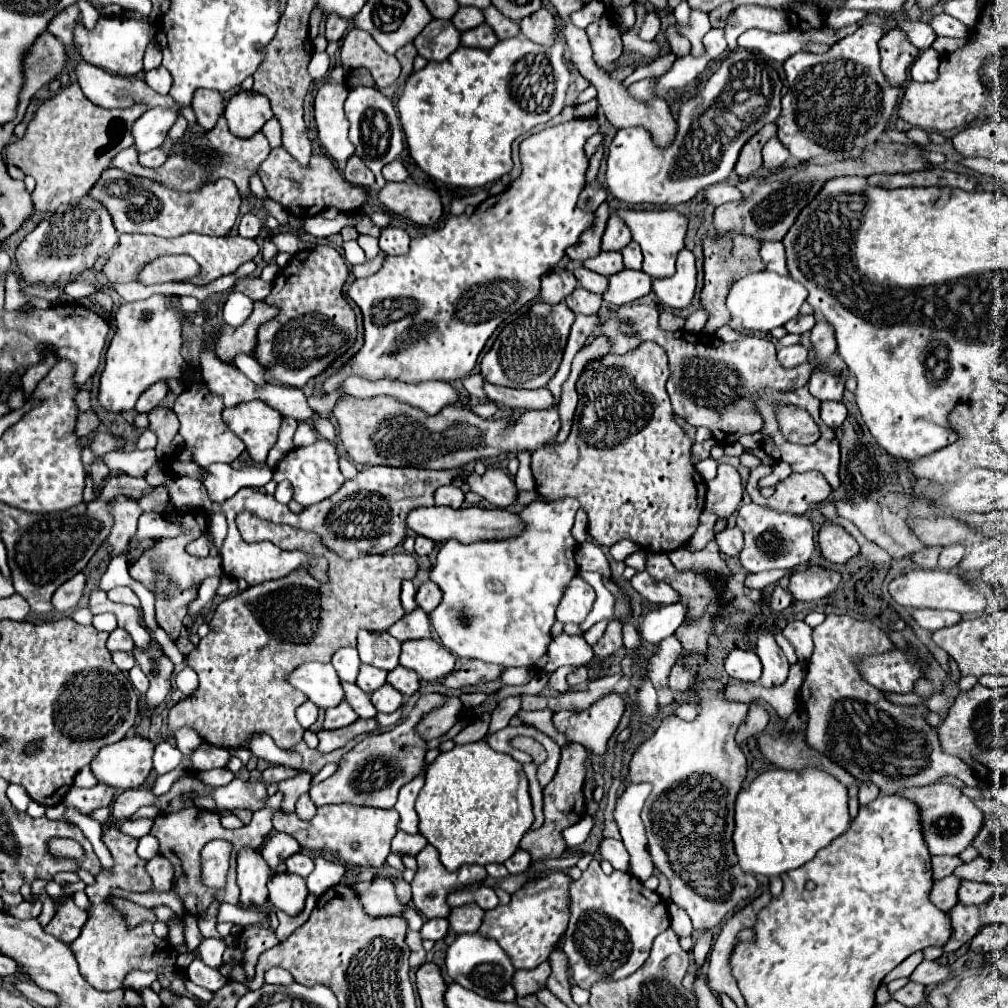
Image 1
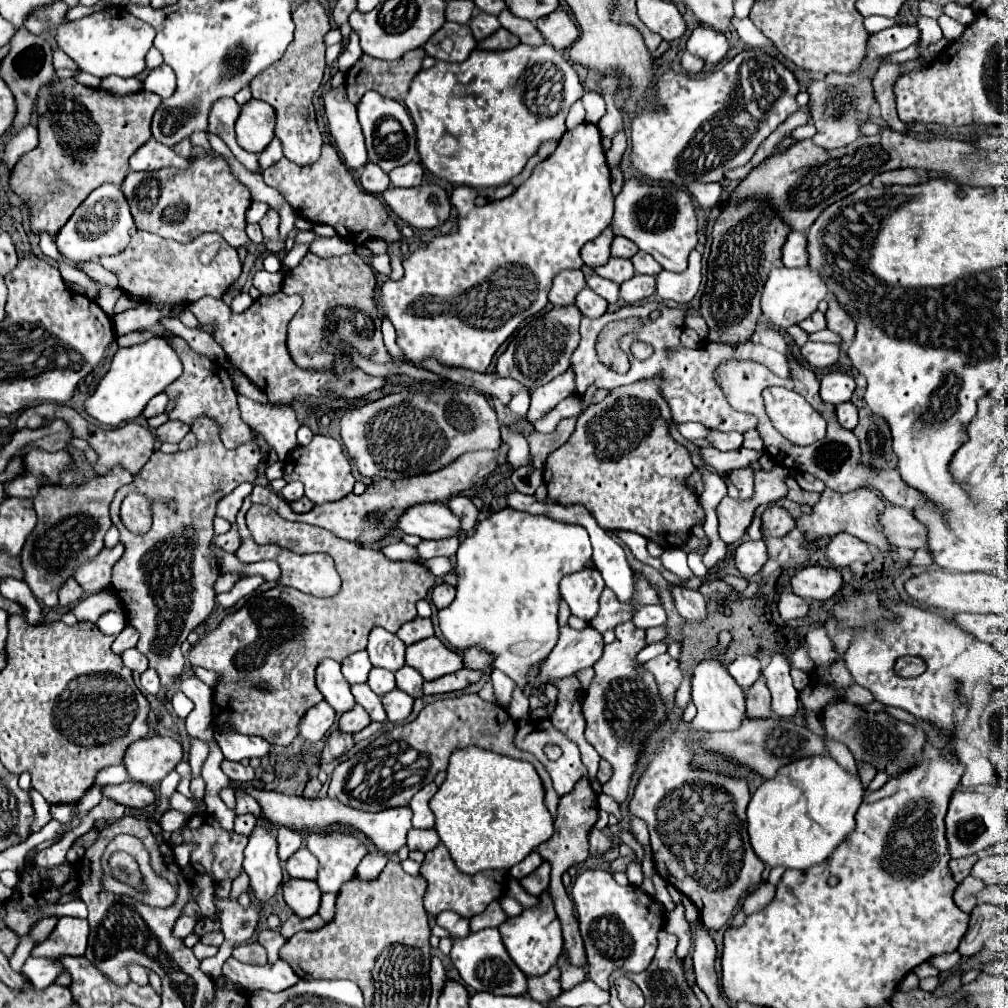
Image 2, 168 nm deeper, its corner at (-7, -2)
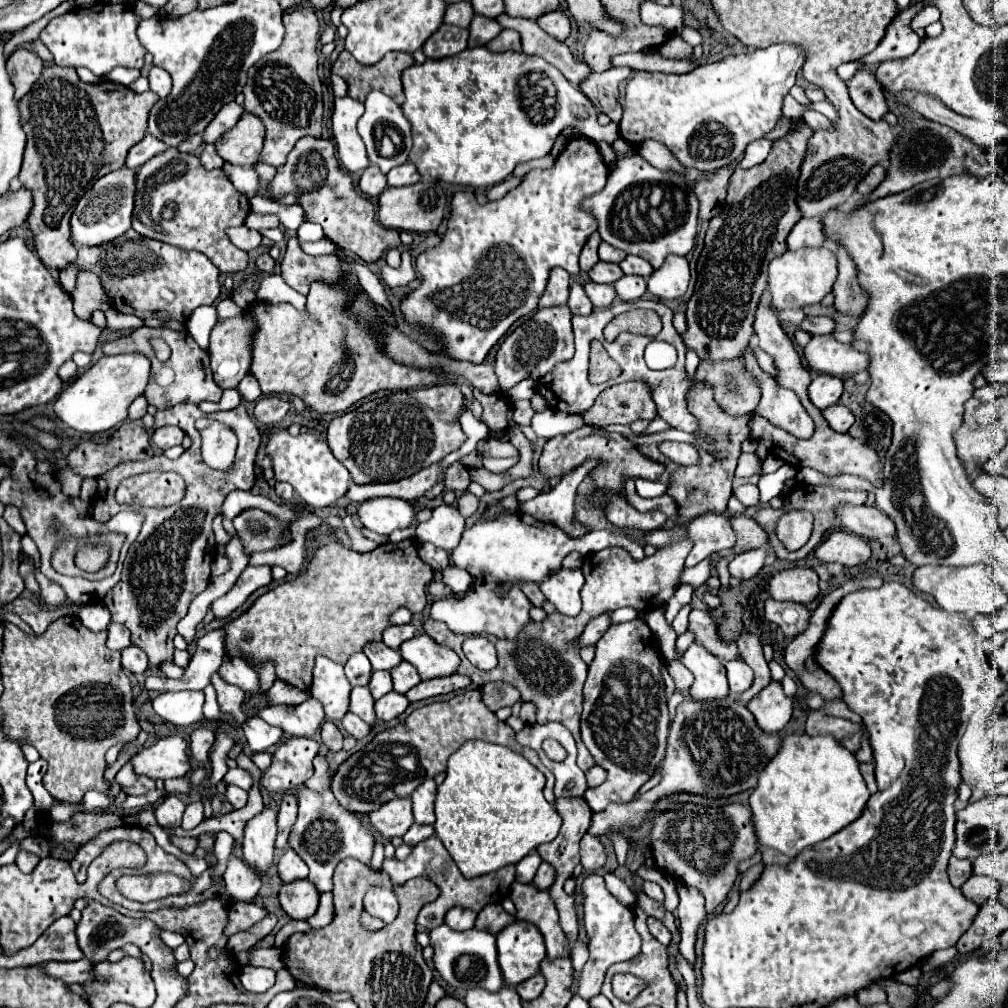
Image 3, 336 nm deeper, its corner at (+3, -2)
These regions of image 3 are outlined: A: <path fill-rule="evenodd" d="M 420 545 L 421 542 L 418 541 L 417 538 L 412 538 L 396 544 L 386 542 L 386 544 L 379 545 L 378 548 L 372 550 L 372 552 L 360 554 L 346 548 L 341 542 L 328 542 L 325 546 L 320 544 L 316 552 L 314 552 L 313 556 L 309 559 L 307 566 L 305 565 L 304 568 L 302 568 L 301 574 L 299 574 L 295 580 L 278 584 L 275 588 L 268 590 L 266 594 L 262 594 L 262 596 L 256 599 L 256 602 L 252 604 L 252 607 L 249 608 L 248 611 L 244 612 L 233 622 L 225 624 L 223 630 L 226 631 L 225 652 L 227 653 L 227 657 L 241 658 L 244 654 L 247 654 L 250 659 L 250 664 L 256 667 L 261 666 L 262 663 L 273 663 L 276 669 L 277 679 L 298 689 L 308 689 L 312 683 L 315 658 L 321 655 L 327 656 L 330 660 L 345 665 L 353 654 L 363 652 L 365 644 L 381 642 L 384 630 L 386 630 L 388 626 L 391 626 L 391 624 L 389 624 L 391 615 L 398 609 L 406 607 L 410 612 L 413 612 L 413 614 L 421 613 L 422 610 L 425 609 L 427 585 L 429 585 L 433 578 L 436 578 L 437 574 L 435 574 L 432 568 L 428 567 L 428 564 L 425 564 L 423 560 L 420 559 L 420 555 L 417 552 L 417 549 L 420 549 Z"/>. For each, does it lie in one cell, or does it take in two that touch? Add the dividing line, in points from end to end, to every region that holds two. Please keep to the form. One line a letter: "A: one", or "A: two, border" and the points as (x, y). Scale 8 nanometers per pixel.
A: one

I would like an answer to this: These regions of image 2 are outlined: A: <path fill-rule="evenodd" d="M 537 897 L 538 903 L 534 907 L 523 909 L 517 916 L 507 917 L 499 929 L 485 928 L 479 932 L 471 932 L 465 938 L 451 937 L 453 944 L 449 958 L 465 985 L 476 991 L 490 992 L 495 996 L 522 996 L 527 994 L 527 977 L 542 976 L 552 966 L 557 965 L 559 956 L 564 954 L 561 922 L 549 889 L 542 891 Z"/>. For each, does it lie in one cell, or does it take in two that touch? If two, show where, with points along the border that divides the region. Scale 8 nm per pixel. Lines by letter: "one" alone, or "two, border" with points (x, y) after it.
A: two, border (499, 929), (499, 936), (507, 953), (526, 977)

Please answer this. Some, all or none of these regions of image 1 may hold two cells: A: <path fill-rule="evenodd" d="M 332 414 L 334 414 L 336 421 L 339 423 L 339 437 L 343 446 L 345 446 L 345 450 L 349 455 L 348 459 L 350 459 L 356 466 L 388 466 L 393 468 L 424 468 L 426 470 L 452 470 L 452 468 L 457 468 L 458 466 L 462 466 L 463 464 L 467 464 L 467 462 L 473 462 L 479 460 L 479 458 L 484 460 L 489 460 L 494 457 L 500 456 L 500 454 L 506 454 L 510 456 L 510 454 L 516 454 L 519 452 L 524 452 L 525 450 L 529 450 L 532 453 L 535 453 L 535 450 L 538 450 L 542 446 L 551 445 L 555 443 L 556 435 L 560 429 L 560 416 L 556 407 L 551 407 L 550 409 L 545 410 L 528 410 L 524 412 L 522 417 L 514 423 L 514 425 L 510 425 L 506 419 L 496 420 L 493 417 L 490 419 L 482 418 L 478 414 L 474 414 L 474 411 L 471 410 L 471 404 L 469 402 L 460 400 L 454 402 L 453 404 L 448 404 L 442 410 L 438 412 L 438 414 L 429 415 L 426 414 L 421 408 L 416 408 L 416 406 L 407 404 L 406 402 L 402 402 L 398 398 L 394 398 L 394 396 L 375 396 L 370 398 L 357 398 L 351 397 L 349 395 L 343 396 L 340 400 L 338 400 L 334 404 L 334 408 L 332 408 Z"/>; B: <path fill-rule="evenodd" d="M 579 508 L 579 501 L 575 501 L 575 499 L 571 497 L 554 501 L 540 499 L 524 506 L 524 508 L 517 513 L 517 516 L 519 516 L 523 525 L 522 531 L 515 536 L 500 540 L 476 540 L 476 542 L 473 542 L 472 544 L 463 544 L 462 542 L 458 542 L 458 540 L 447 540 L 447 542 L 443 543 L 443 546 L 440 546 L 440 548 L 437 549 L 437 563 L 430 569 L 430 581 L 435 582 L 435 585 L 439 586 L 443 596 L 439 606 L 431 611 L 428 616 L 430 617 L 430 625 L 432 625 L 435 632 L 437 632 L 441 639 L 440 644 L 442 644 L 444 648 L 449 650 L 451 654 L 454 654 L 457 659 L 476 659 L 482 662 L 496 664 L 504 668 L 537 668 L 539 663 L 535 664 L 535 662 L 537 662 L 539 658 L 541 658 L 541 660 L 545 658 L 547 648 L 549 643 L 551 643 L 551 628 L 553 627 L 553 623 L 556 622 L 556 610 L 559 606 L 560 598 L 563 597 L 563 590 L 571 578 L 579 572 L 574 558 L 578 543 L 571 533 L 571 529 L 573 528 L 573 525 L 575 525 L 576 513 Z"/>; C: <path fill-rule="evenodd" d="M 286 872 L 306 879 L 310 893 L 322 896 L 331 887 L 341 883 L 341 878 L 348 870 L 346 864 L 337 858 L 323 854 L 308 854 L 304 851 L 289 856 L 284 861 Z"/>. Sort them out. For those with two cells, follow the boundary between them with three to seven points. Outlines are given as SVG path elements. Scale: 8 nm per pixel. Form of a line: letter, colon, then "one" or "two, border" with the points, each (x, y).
A: one
B: one
C: two, border (313, 854), (311, 857), (313, 868), (306, 878)

